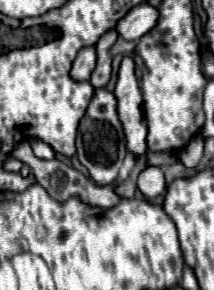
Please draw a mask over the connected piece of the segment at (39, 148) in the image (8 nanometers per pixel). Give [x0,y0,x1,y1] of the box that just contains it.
[30,140,56,160]

